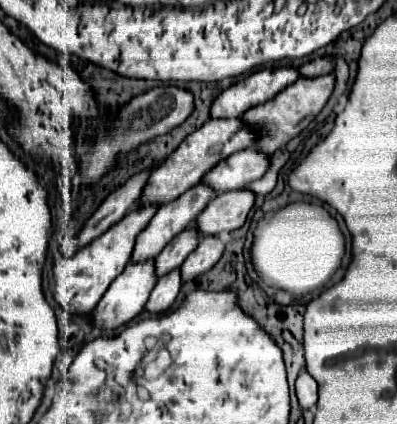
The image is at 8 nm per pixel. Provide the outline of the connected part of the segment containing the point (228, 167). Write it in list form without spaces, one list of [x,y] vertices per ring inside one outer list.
[[[242,149],[226,159],[222,159],[210,173],[202,177],[202,181],[214,189],[214,193],[236,191],[242,189],[246,183],[260,179],[270,165],[270,157],[264,153],[250,149]]]

